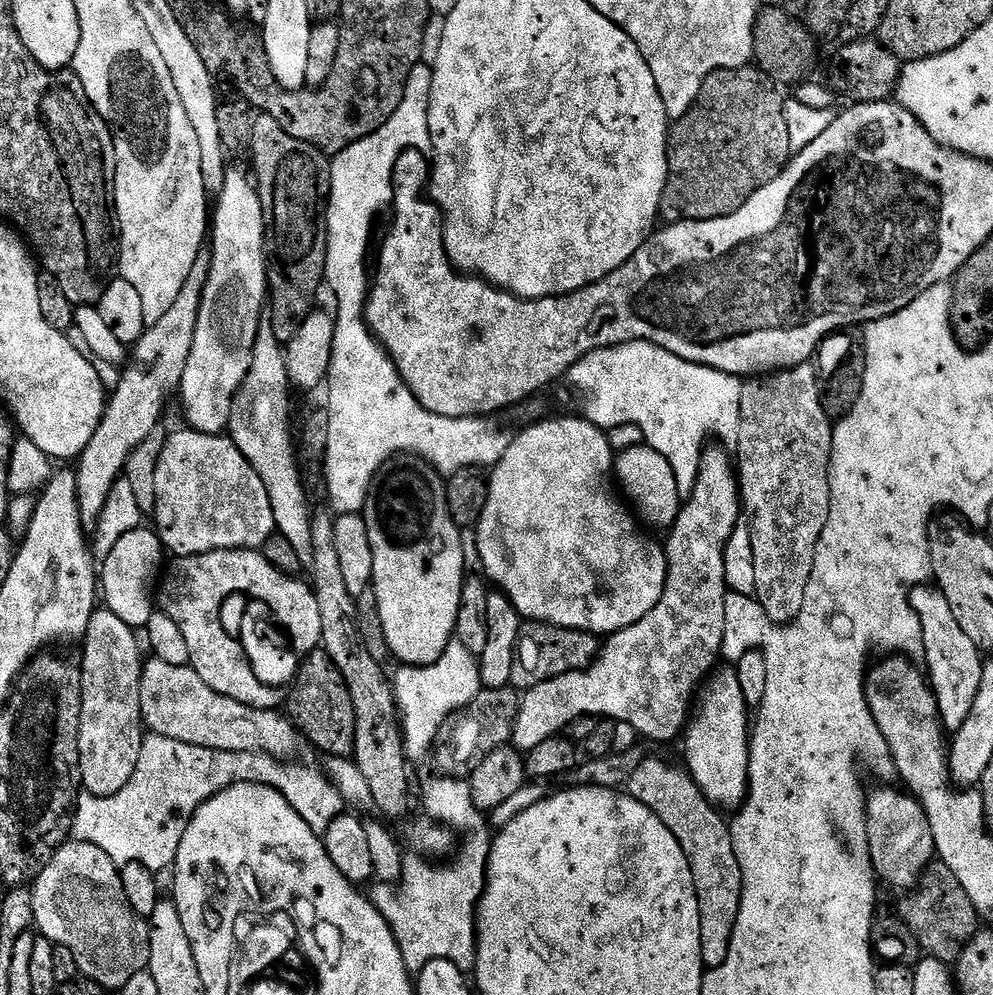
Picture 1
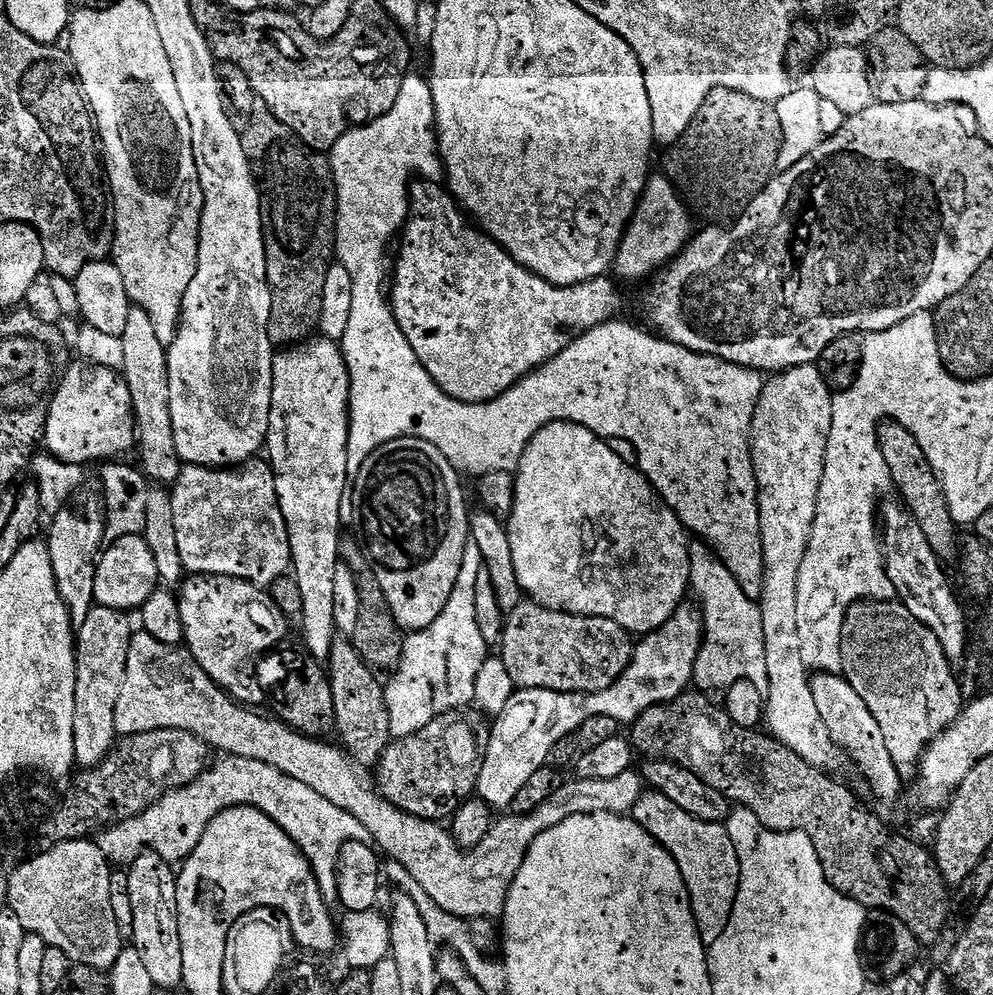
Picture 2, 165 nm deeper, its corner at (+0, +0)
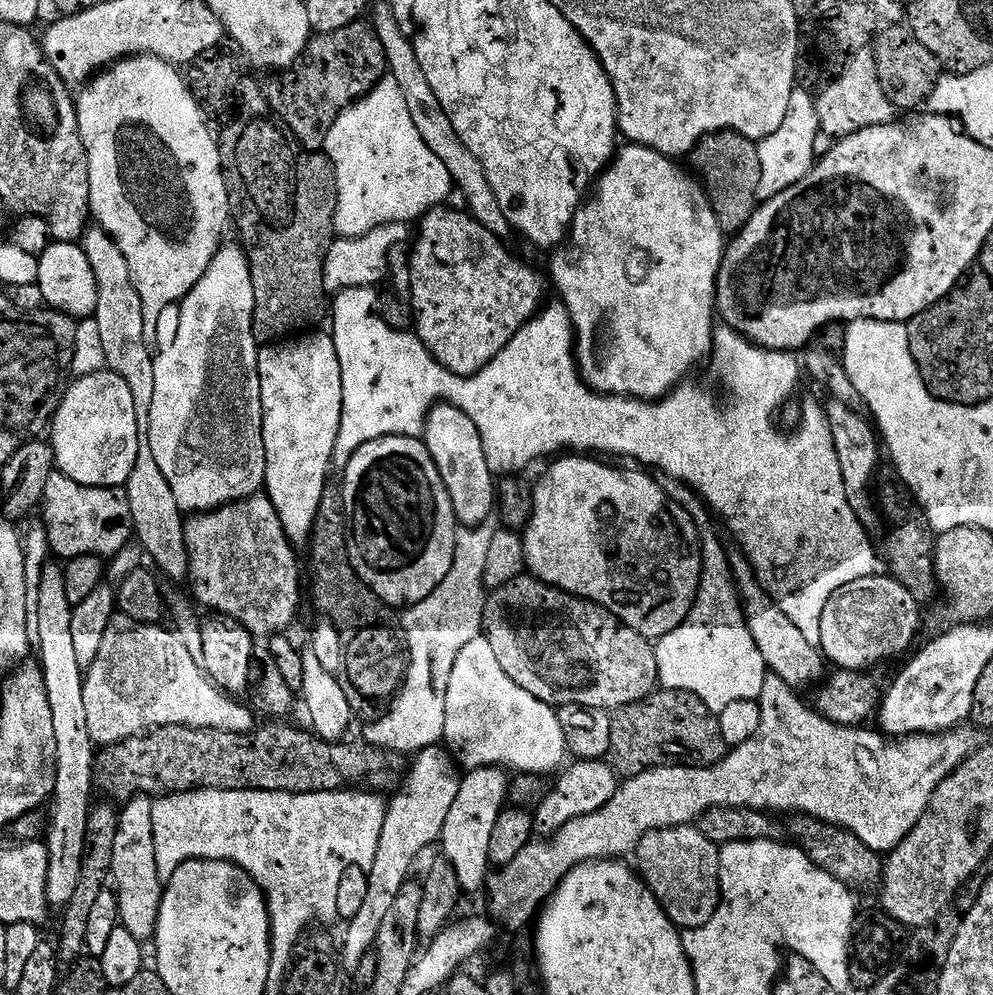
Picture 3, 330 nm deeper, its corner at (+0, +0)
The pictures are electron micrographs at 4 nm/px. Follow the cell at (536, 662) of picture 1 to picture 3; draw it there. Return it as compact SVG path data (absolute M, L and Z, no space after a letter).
M521 574L501 588L491 589L484 606L484 628L502 668L527 692L541 699L565 696L563 699L568 702L615 710L645 700L657 691L660 684L658 658L653 641L639 627L623 624L610 609L600 604L603 603L548 584L535 574Z

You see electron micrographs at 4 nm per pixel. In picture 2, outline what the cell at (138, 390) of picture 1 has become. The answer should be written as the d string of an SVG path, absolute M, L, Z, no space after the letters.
M73 495L64 507L51 517L46 543L50 550L50 566L54 566L54 578L62 598L66 602L73 621L79 622L94 607L94 574L96 561L106 544L104 525L106 509L101 497Z

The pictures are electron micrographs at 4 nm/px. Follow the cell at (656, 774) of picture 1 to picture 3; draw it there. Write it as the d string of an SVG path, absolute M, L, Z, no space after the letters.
M680 824L677 828L659 828L650 834L646 834L640 840L638 853L648 863L650 871L656 875L658 883L664 887L663 895L668 895L667 903L677 908L686 919L689 925L699 926L704 924L718 910L722 899L722 887L720 881L720 849L719 843L715 844L702 829L692 824Z

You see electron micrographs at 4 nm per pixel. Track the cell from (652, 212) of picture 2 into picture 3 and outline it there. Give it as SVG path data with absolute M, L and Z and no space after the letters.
M628 142L625 145L625 148L623 145L617 151L614 159L605 167L604 171L599 173L594 184L594 191L580 205L573 224L568 229L566 239L555 249L554 255L556 257L552 260L552 278L556 282L557 290L560 291L559 299L567 306L568 313L572 315L573 323L576 325L578 358L589 383L606 392L625 392L631 396L659 398L671 392L677 384L687 377L684 375L707 352L709 355L713 351L714 333L717 331L716 320L718 324L716 289L720 283L720 268L724 264L726 251L724 231L726 228L707 187L691 171L688 173L686 169L679 168L672 161L675 159L659 148L639 142Z

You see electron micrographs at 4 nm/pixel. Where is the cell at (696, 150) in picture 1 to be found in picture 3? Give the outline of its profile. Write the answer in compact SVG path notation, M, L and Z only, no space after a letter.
M740 130L710 132L697 142L690 153L690 159L696 163L695 171L706 181L721 221L728 226L743 226L756 213L760 200L759 183L763 166L757 141Z

